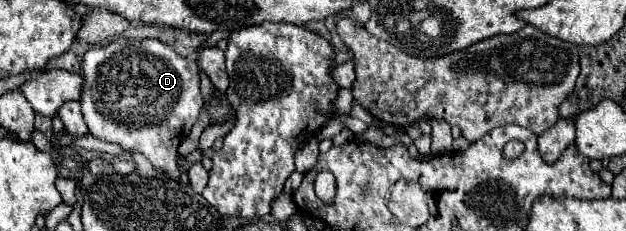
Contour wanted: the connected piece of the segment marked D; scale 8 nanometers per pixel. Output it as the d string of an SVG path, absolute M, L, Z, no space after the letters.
M119 37L103 47L93 47L83 55L81 61L81 111L89 133L95 139L117 143L127 153L139 151L157 169L169 173L173 179L179 177L177 171L177 147L191 133L193 123L201 111L201 91L199 91L199 67L193 59L183 59L171 45L157 39L127 39Z

